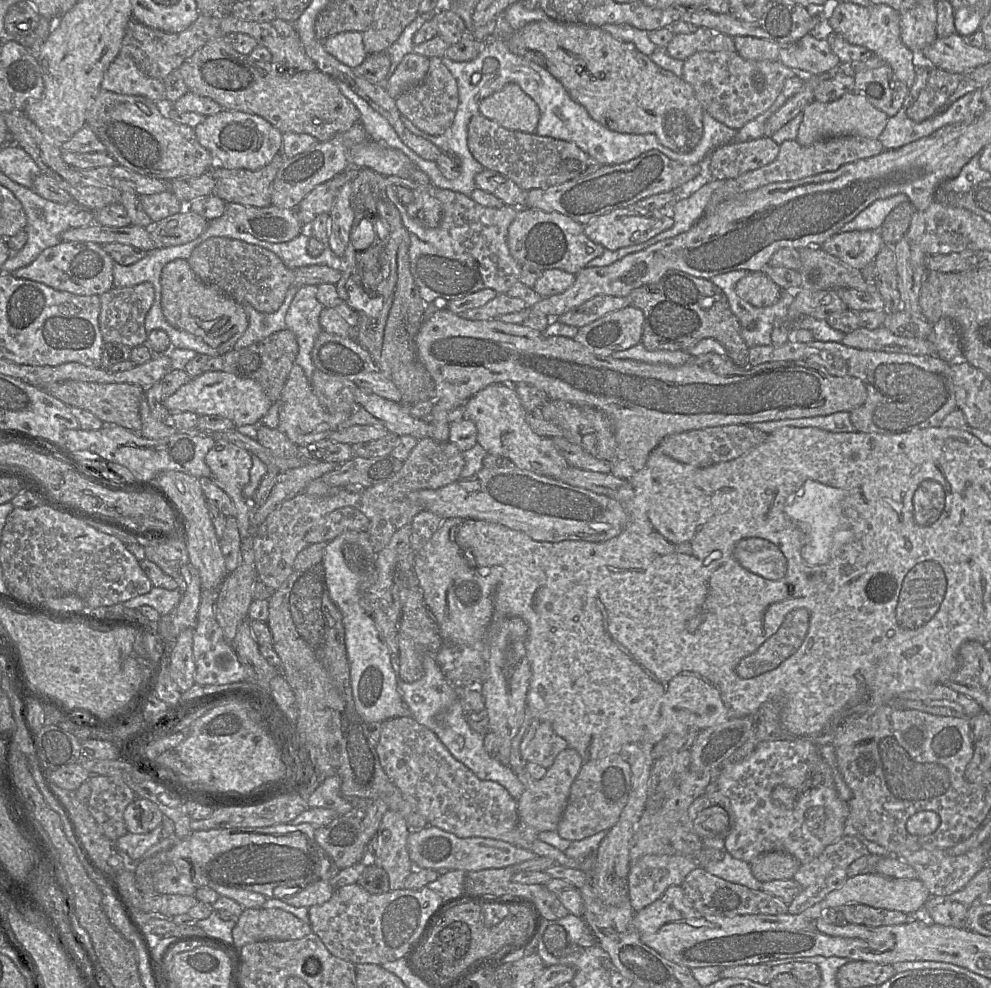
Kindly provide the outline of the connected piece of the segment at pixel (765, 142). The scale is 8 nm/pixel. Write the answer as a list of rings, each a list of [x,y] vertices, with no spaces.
[[[763,136],[745,142],[730,142],[715,149],[709,156],[709,169],[714,179],[736,178],[773,162],[780,145]]]

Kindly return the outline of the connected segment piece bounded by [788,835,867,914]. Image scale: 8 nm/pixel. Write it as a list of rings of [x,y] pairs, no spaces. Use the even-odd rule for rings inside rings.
[[[846,835],[825,850],[812,861],[801,864],[793,879],[801,885],[800,894],[788,905],[789,913],[800,914],[822,901],[829,893],[841,887],[848,879],[847,869],[856,859],[865,855],[867,849],[857,837]]]

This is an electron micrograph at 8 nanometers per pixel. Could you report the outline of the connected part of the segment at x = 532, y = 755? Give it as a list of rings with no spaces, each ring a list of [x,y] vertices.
[[[540,722],[532,739],[521,749],[528,762],[534,762],[548,769],[557,755],[568,747],[568,742],[555,734],[548,722]]]

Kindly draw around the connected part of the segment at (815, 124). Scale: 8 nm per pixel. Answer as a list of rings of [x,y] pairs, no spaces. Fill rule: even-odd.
[[[853,92],[832,102],[824,103],[814,100],[804,108],[803,115],[804,118],[799,126],[796,139],[802,146],[844,135],[878,139],[888,120],[888,116],[884,112],[875,108],[865,97]]]

